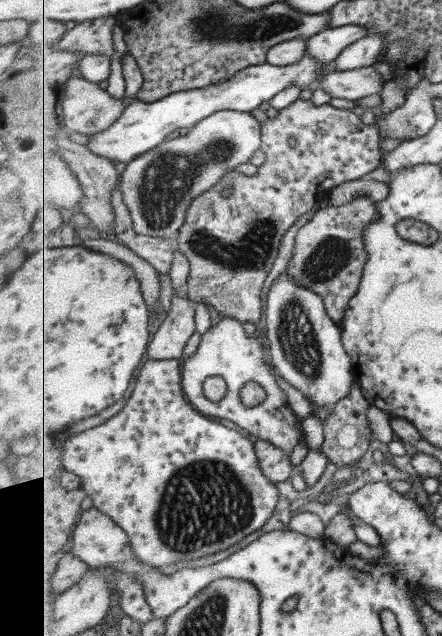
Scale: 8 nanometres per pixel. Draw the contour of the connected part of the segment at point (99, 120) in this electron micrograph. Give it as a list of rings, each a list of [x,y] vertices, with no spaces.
[[[76,74],[62,80],[63,98],[60,101],[61,122],[72,133],[93,135],[109,129],[124,114],[122,99],[116,100],[100,83],[91,82]]]

